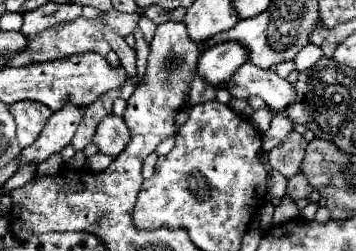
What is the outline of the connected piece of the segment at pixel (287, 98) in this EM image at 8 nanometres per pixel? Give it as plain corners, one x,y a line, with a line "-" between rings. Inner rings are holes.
244,63
228,83
224,83
232,97
262,97
274,111
282,113
296,101
296,91
290,81
276,75
272,69
260,69
252,63

